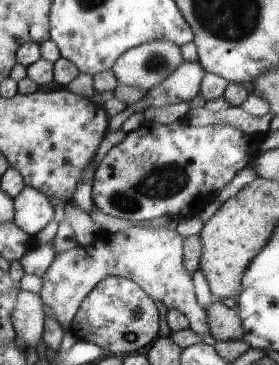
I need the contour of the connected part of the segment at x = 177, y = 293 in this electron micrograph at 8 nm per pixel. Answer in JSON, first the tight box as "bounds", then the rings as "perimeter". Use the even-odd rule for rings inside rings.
{"bounds":[40,225,216,345],"perimeter":[[[132,225],[114,233],[102,233],[87,246],[75,244],[71,250],[57,255],[49,270],[40,276],[43,280],[41,300],[49,306],[55,319],[66,330],[71,330],[80,302],[95,284],[108,276],[129,279],[165,308],[184,314],[188,328],[201,336],[203,343],[213,345],[216,340],[210,335],[206,310],[196,299],[192,275],[184,267],[183,242],[184,237],[175,229]]]}

